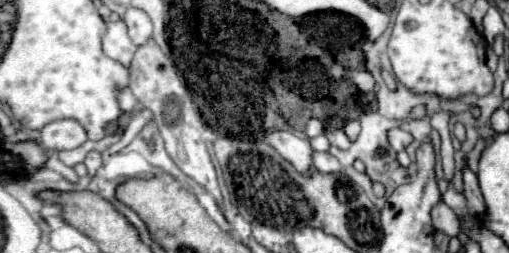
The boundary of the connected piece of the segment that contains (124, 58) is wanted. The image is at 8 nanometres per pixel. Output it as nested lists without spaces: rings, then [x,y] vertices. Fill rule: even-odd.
[[[123,20],[119,22],[109,22],[109,28],[107,28],[107,34],[103,36],[103,52],[121,62],[123,66],[129,66],[131,64],[131,58],[135,54],[137,46],[131,42],[129,34],[127,34],[127,26]]]

